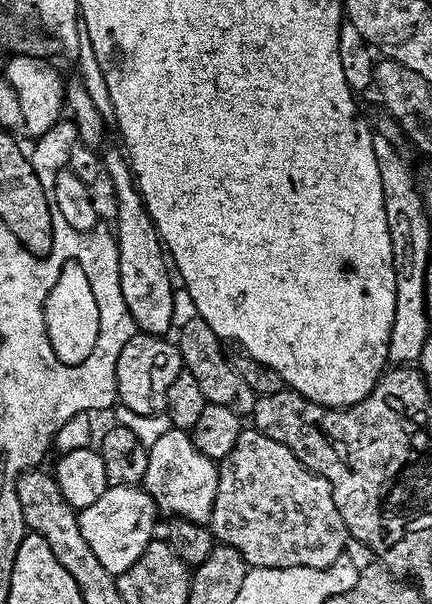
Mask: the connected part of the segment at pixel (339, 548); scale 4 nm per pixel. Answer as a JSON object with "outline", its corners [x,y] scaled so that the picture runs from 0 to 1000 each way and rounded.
{"outline":[[[590,705],[567,707],[551,719],[551,732],[542,732],[542,745],[507,763],[507,788],[502,791],[502,821],[495,825],[486,873],[491,886],[512,901],[528,901],[581,939],[588,940],[762,940],[785,921],[799,919],[796,899],[808,899],[806,873],[792,864],[792,851],[782,851],[782,838],[773,831],[773,818],[764,798],[734,781],[722,781],[690,760],[653,732],[634,732],[634,725],[616,725]]]}

